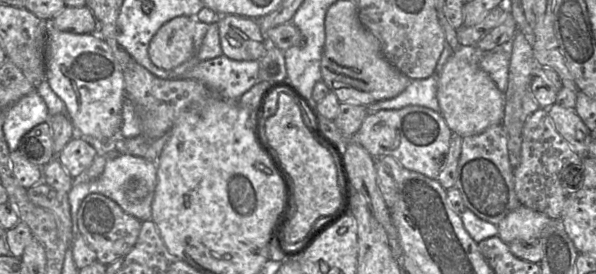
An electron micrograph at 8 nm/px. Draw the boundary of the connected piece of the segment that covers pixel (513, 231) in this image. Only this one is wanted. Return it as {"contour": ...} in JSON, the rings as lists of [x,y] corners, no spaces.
{"contour":[[[520,205],[497,224],[498,236],[507,244],[540,238],[549,221],[547,215]]]}

